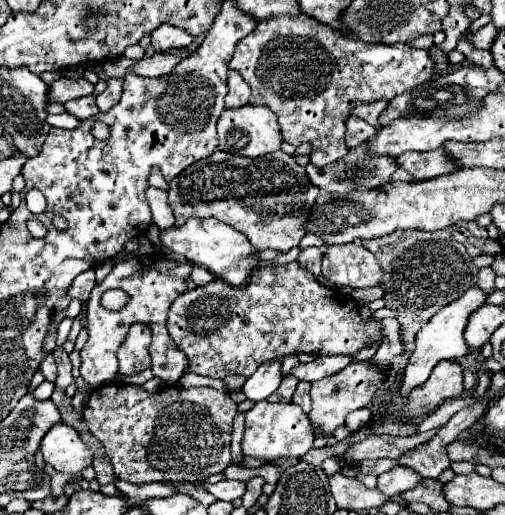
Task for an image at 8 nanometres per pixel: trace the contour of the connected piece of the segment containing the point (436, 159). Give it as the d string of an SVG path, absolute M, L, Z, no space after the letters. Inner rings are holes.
M443 148L431 152L403 152L401 156L397 156L397 164L409 170L417 182L457 172L455 164L451 164L451 160L443 156Z

